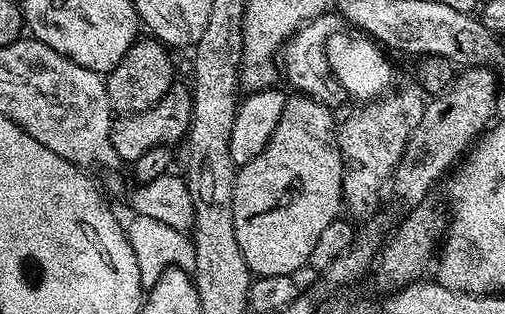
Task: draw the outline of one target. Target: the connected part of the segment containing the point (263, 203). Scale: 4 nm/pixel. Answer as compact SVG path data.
M300 94L290 95L285 101L279 126L275 126L275 134L269 139L263 154L236 169L237 177L233 183L235 238L254 277L299 273L301 267L310 263L323 230L342 215L345 162L335 135L335 120L333 124L333 116L325 108L328 107L320 100Z

